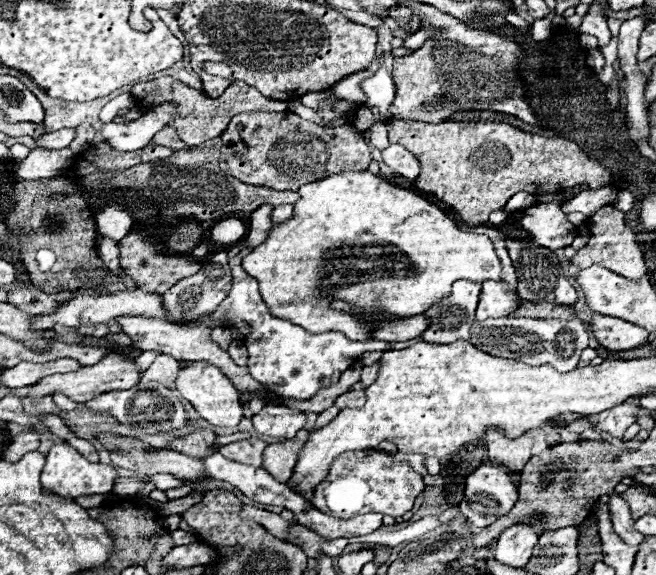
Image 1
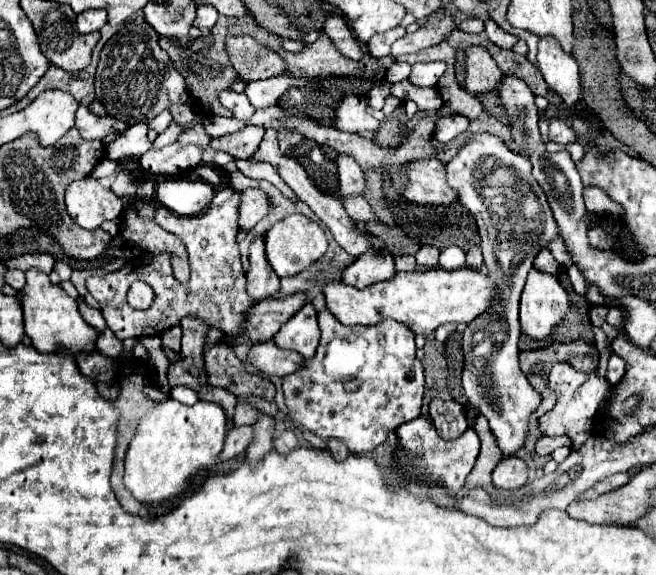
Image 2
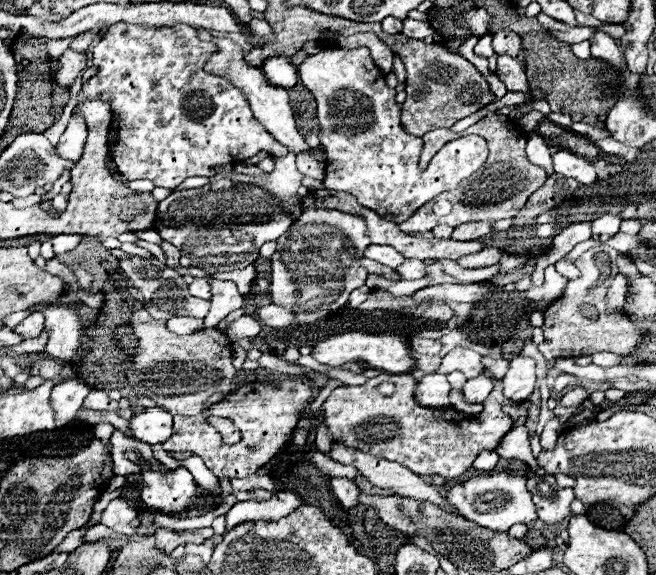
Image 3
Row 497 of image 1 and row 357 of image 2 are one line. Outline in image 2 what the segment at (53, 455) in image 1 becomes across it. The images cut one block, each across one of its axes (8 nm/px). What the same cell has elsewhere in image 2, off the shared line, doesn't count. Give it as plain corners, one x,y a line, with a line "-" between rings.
36,270
26,272
26,286
22,290
22,308
24,308
24,328
32,346
42,354
60,354
78,360
80,354
96,352
96,342
100,332
84,322
78,302
70,298
58,284
52,284
46,274

